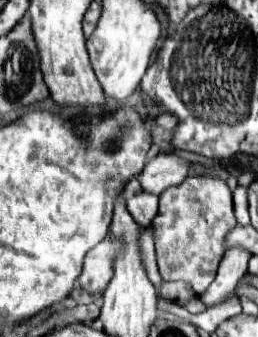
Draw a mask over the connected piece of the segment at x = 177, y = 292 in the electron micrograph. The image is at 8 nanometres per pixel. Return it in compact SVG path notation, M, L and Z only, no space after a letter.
M162 281L158 289L158 299L180 307L184 307L192 297L194 293L192 289L188 289L188 285L184 285L184 281Z

